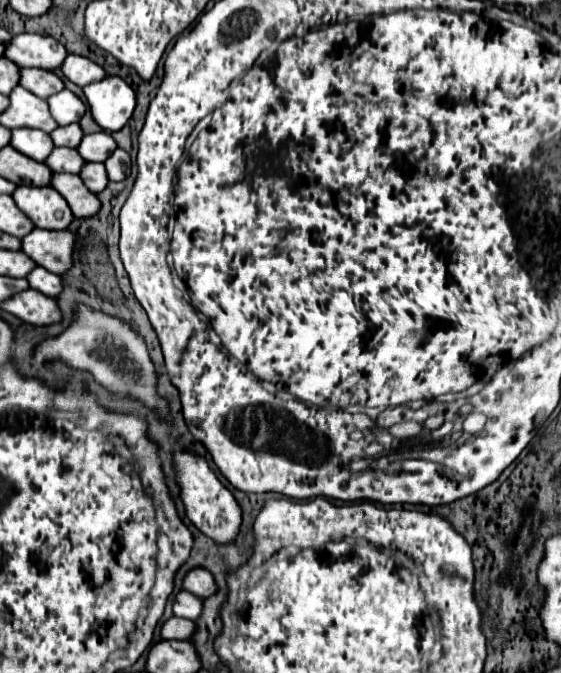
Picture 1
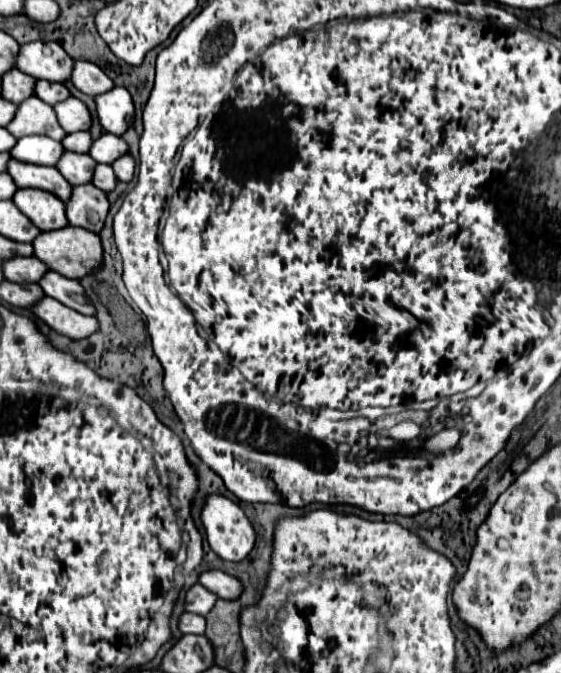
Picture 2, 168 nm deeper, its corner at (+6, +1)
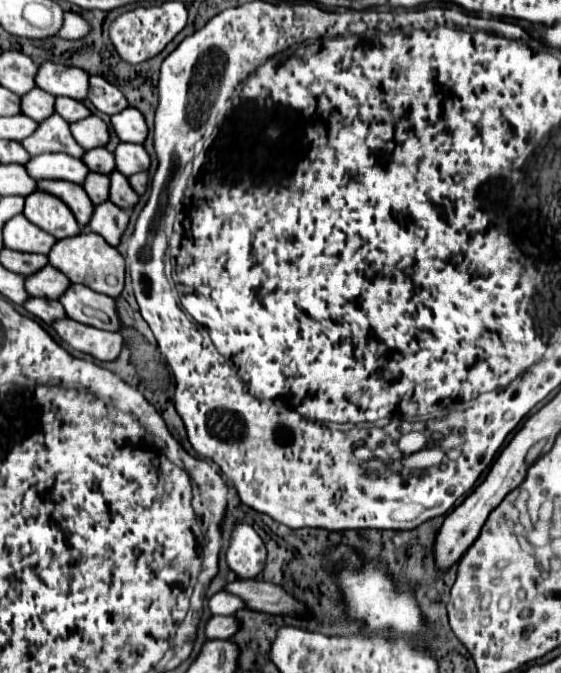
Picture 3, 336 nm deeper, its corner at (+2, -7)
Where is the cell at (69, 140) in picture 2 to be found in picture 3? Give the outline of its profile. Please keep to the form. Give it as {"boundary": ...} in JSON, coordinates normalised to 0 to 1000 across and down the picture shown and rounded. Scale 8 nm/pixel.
{"boundary":[[[185,218],[153,224],[146,230],[146,239],[157,245],[160,254],[175,254],[175,257],[189,257],[189,260],[203,254],[203,230],[196,224],[189,224]]]}

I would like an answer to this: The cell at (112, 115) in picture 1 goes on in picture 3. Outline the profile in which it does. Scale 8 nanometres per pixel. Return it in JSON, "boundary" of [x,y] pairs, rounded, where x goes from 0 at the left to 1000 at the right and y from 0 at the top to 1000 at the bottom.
{"boundary":[[[225,159],[225,162],[217,162],[217,168],[200,171],[200,189],[203,189],[210,207],[225,210],[225,212],[257,212],[257,207],[264,201],[260,180],[257,180],[253,168],[239,159]]]}

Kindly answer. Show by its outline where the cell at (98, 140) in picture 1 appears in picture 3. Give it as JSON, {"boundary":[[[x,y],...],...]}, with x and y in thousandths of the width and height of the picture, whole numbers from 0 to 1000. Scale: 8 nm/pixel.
{"boundary":[[[210,212],[203,224],[203,239],[207,239],[207,251],[225,263],[246,254],[260,254],[267,245],[267,233],[257,224],[257,218],[239,212]]]}

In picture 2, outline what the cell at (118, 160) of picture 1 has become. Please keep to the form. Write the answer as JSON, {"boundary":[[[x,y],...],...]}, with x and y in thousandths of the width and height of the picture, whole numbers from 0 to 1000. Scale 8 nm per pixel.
{"boundary":[[[221,230],[221,233],[214,233],[210,239],[203,239],[200,242],[200,248],[203,248],[203,257],[207,257],[207,263],[214,266],[214,269],[235,269],[235,263],[239,263],[239,233],[235,230]]]}

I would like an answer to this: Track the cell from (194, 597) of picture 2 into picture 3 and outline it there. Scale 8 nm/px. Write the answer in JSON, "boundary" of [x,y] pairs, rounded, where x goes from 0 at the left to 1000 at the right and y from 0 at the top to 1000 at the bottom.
{"boundary":[[[392,878],[371,890],[371,905],[378,914],[414,914],[424,905],[435,905],[435,896],[421,884]]]}

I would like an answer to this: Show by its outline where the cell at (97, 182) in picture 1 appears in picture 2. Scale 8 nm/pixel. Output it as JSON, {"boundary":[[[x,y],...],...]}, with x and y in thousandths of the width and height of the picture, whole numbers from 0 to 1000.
{"boundary":[[[175,245],[175,248],[171,248],[164,275],[171,275],[175,281],[196,287],[196,284],[207,278],[207,272],[210,272],[210,266],[207,266],[207,260],[203,260],[200,245]]]}

